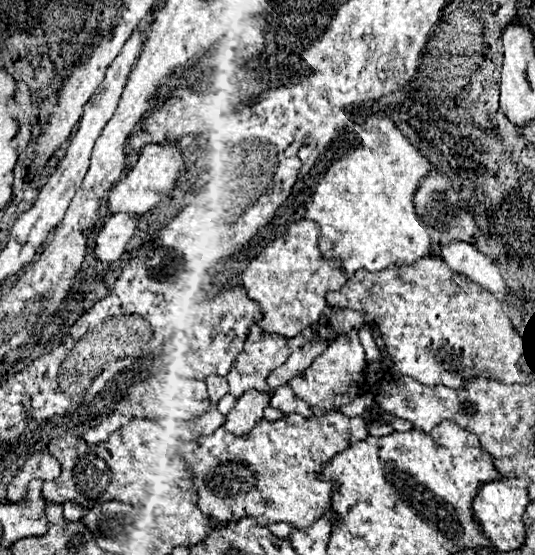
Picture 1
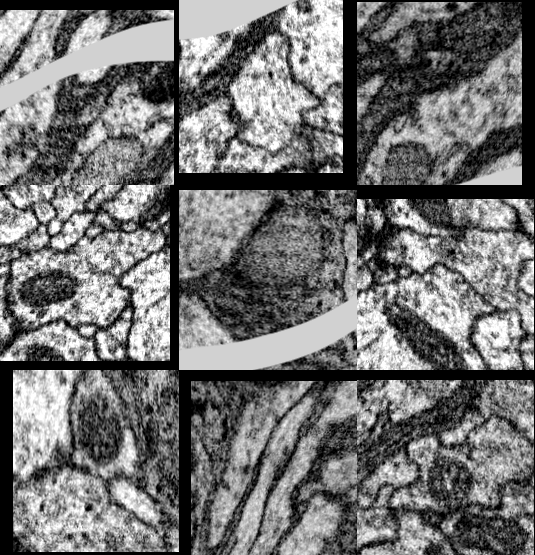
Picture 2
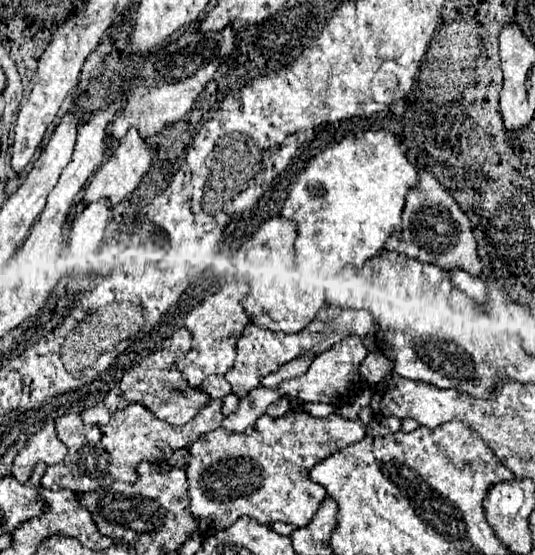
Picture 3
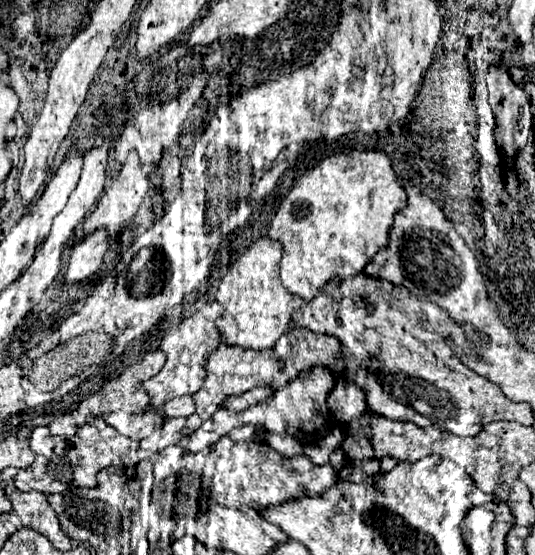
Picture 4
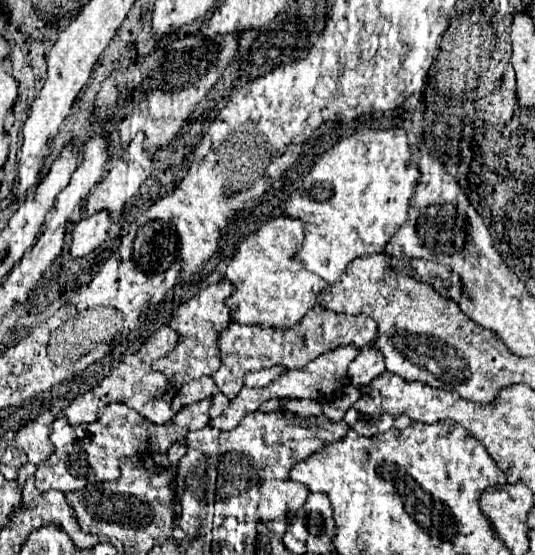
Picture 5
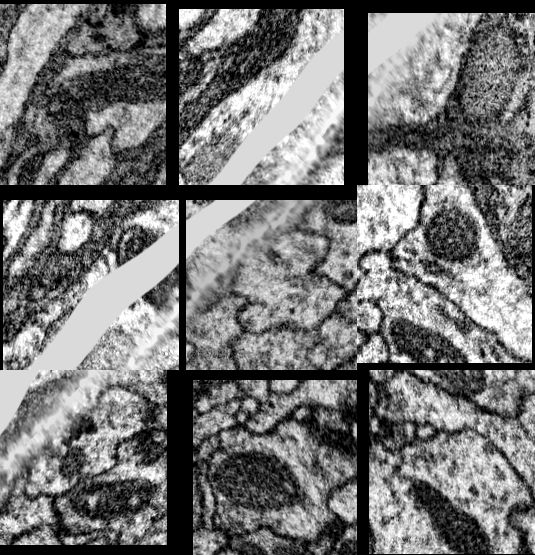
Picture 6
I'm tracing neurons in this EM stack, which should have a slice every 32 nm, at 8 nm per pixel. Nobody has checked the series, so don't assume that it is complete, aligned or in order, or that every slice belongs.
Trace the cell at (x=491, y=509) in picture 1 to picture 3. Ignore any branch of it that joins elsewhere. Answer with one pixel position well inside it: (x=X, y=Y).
(x=508, y=505)

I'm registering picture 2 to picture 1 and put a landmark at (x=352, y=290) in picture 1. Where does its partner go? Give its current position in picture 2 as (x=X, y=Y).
(x=327, y=110)

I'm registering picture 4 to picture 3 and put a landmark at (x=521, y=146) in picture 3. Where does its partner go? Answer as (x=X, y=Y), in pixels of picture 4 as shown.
(x=516, y=178)

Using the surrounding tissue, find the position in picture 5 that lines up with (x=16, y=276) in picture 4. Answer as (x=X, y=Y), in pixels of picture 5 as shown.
(x=26, y=249)

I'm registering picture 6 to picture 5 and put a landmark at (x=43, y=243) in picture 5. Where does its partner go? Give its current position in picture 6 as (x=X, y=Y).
(x=37, y=232)

